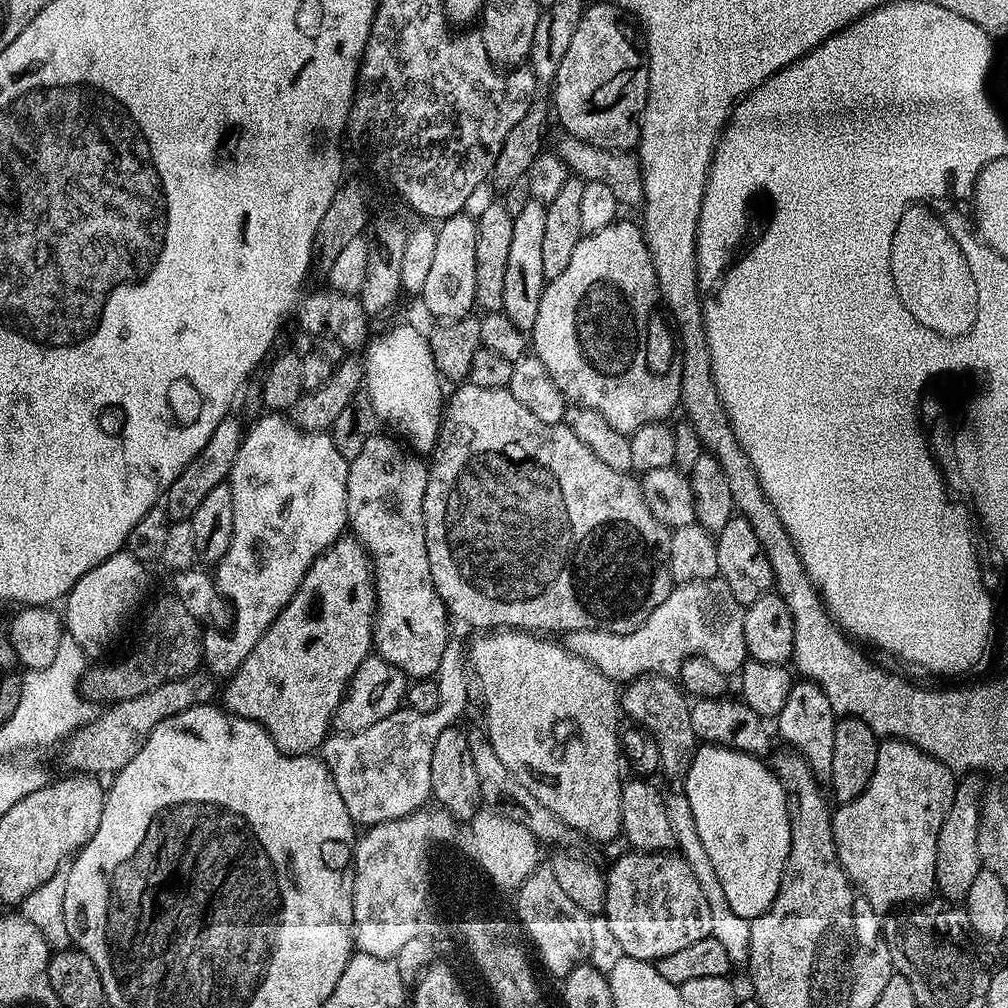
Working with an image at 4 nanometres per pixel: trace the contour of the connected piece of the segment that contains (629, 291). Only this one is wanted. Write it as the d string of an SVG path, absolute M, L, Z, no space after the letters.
M614 222L597 232L581 235L578 246L574 246L574 254L570 254L570 266L566 266L566 270L562 270L562 274L558 274L558 278L545 283L544 293L538 302L538 318L534 318L534 326L530 333L530 348L535 356L540 359L542 366L546 366L550 378L558 386L558 390L564 396L565 401L581 408L594 410L614 430L631 434L634 430L638 430L638 426L667 421L669 419L667 416L672 411L677 411L680 400L680 362L677 359L678 348L674 343L673 329L658 303L656 275L652 272L652 261L648 254L648 248L644 245L641 229L637 225L635 228L632 224L620 223Z

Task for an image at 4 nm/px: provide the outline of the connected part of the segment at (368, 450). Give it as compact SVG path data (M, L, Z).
M369 435L366 446L362 446L362 450L358 453L358 458L348 461L348 473L346 474L346 498L348 499L348 522L347 527L350 529L351 535L358 541L360 547L366 553L367 559L370 561L370 576L374 581L374 619L371 622L371 643L374 645L375 655L380 656L386 663L390 663L399 668L408 678L432 678L435 677L438 670L438 662L440 662L442 650L446 647L446 642L450 635L448 629L448 620L450 621L450 613L440 601L440 595L436 592L436 587L432 585L432 575L430 574L430 566L428 565L428 555L426 554L424 542L424 515L422 514L422 502L426 494L426 482L428 481L428 469L423 459L417 458L411 451L399 448L395 444L393 437Z

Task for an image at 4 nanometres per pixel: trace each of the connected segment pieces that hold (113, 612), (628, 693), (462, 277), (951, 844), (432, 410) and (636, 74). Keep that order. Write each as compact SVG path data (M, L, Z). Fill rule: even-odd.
M121 550L115 556L106 558L106 562L94 566L94 570L82 574L62 604L62 624L67 635L82 646L106 643L143 598L144 583L148 580L144 572L147 571L139 561Z
M657 675L642 676L625 688L628 689L625 692L623 689L618 696L619 707L623 711L625 708L637 720L635 723L647 733L653 745L656 743L656 756L660 759L661 770L670 779L683 781L698 747L696 735L690 726L690 704L685 693L671 679Z
M457 214L443 221L436 228L434 242L434 259L430 262L430 270L426 274L426 286L418 290L418 296L424 299L424 308L432 316L437 316L440 322L465 319L472 308L472 302L477 301L476 295L476 221L469 216Z
M964 778L957 783L956 793L944 814L942 830L938 830L936 851L936 892L944 895L948 902L963 902L974 878L981 870L978 854L978 830L980 829L980 806L982 787L976 778Z
M402 324L376 337L362 356L364 392L368 394L373 412L395 435L402 435L410 442L411 451L420 456L431 455L436 446L443 419L444 393L440 386L440 370L437 357L433 355L427 335L410 324Z
M589 3L583 9L583 16L570 38L569 49L562 55L550 91L552 100L556 103L556 116L560 119L561 126L573 136L573 141L593 144L596 148L607 148L609 152L628 154L640 143L638 117L644 111L644 102L648 97L648 70L641 49L632 45L631 38L616 21L617 9L604 4Z

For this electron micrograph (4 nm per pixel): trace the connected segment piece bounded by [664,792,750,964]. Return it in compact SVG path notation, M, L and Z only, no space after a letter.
M682 792L668 794L665 797L666 818L669 819L670 830L675 836L675 847L690 866L691 873L698 880L702 890L702 895L706 899L706 904L710 907L710 930L711 939L716 940L723 946L727 954L729 963L743 963L747 959L749 948L749 926L750 922L730 910L726 894L723 893L722 884L718 881L718 876L714 871L714 866L710 863L710 858L706 855L706 850L702 847L702 842L694 826L694 814L690 807L689 799Z

